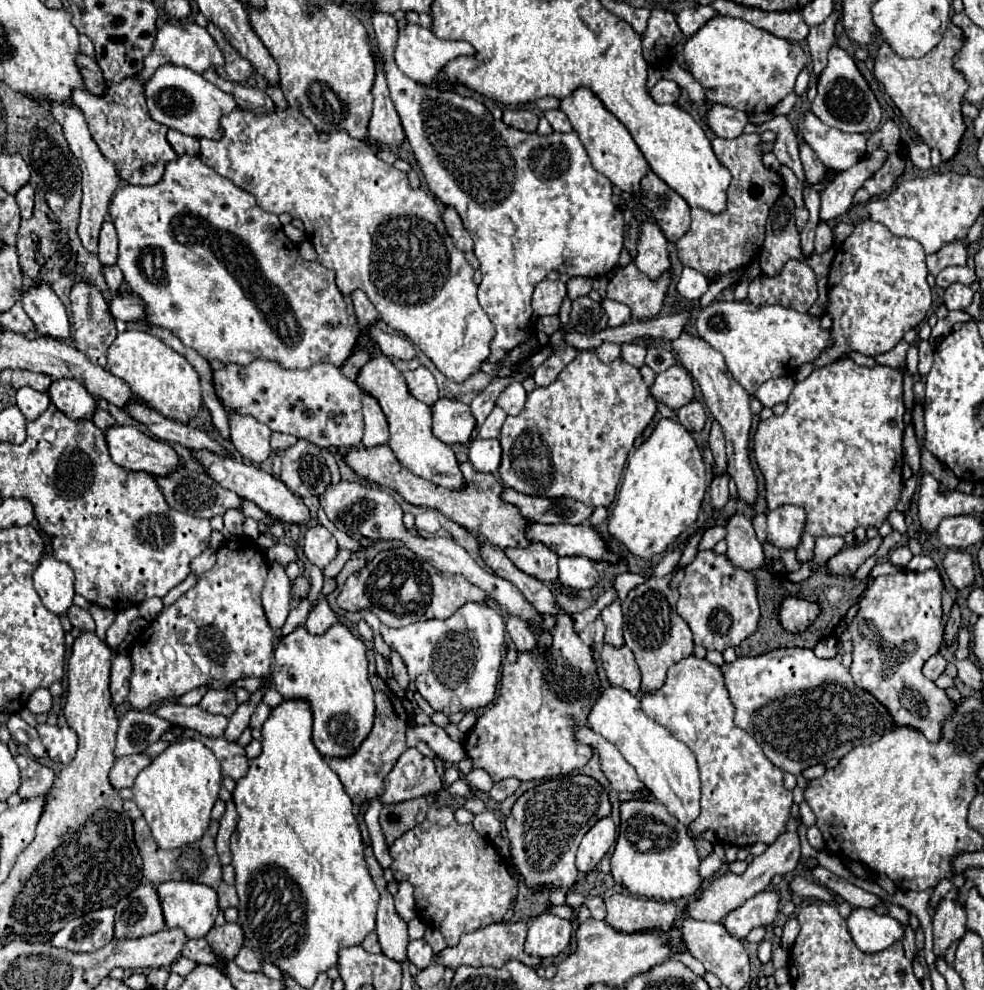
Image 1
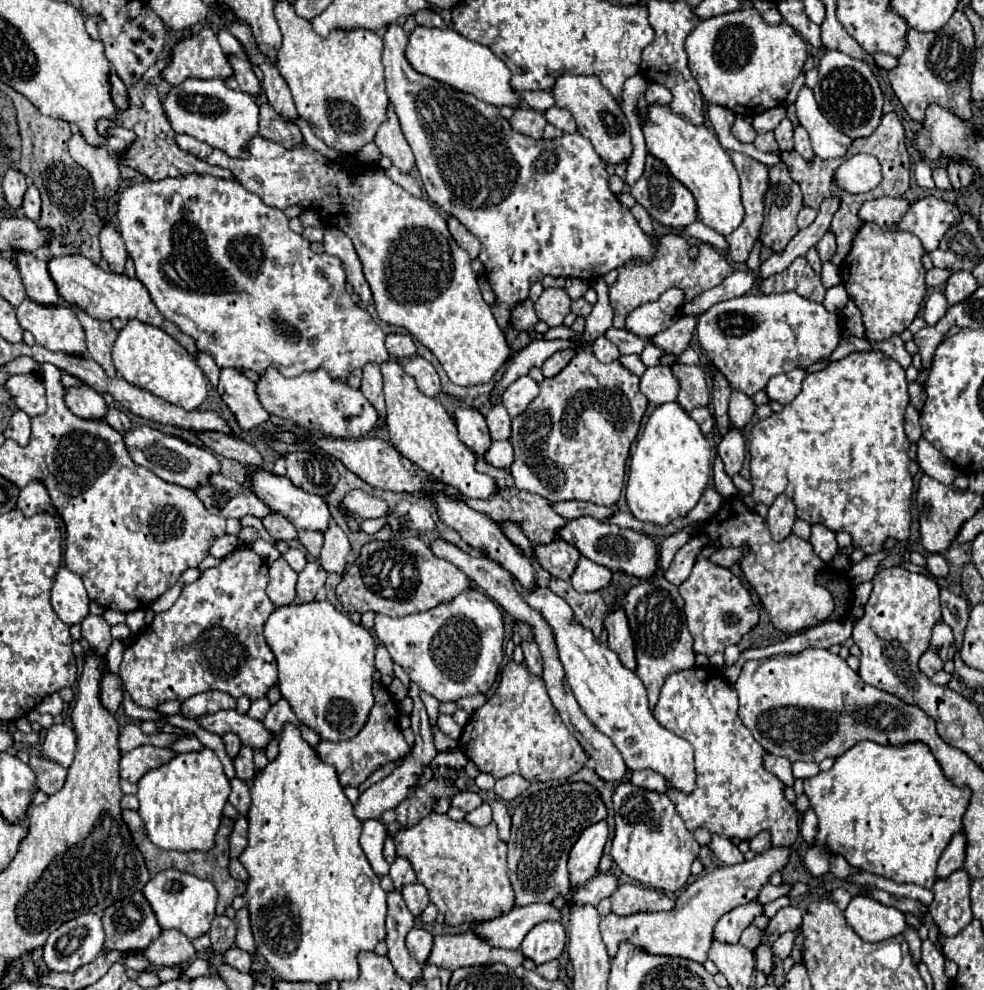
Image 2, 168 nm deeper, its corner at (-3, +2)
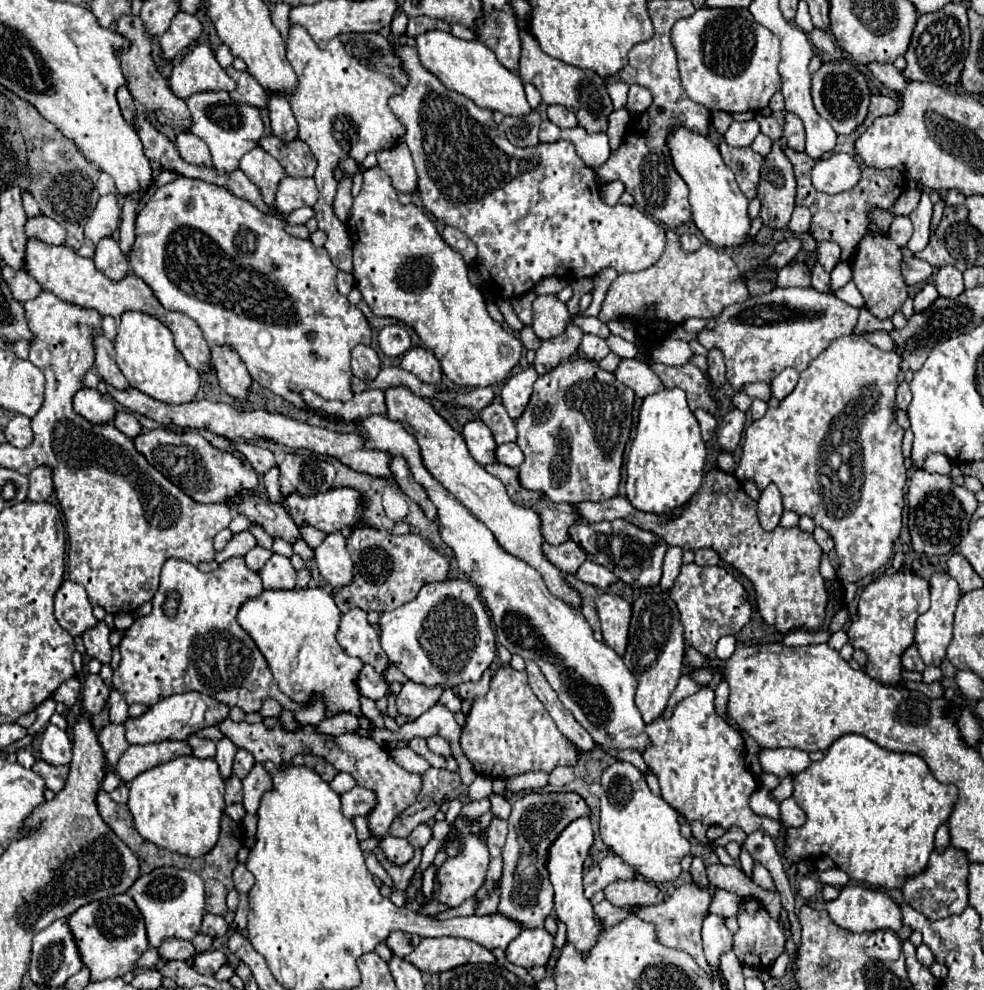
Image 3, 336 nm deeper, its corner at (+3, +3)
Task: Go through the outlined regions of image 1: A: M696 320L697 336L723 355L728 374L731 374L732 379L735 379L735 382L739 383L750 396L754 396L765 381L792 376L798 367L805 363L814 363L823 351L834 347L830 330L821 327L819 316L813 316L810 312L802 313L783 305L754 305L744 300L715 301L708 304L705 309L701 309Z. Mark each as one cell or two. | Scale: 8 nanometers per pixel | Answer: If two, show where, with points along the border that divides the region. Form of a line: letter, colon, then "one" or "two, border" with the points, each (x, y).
A: one

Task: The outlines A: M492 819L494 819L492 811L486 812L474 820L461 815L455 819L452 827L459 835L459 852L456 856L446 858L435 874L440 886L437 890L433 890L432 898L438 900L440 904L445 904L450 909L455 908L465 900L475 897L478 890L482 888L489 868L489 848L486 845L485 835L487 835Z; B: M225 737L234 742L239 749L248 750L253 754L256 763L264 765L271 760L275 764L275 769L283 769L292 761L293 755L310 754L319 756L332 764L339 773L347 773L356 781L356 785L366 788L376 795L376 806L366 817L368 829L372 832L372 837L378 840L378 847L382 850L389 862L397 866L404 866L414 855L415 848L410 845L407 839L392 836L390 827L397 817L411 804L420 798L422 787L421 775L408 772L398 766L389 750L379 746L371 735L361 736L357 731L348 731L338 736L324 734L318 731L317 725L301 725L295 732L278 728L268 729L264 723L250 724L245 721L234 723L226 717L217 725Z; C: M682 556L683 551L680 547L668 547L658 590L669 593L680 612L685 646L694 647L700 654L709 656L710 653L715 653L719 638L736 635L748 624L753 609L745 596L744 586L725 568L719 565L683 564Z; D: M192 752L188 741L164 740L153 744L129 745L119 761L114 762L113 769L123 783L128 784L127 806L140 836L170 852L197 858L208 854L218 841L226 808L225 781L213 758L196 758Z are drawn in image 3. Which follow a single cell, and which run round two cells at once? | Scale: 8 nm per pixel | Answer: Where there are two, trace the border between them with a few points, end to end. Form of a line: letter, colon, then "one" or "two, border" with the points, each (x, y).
A: one
B: one
C: two, border (682, 563), (675, 578), (669, 592)
D: two, border (191, 755), (178, 755), (168, 761), (154, 765), (138, 773), (127, 783)

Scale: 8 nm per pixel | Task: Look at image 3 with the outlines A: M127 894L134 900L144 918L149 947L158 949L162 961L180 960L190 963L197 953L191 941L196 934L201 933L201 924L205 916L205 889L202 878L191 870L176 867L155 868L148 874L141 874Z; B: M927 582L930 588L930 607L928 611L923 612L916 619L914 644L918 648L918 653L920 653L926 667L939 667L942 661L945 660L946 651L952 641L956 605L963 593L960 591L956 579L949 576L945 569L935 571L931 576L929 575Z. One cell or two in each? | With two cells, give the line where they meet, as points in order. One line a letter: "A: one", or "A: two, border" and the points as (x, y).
A: two, border (190, 941), (178, 937), (169, 937), (156, 948)
B: one

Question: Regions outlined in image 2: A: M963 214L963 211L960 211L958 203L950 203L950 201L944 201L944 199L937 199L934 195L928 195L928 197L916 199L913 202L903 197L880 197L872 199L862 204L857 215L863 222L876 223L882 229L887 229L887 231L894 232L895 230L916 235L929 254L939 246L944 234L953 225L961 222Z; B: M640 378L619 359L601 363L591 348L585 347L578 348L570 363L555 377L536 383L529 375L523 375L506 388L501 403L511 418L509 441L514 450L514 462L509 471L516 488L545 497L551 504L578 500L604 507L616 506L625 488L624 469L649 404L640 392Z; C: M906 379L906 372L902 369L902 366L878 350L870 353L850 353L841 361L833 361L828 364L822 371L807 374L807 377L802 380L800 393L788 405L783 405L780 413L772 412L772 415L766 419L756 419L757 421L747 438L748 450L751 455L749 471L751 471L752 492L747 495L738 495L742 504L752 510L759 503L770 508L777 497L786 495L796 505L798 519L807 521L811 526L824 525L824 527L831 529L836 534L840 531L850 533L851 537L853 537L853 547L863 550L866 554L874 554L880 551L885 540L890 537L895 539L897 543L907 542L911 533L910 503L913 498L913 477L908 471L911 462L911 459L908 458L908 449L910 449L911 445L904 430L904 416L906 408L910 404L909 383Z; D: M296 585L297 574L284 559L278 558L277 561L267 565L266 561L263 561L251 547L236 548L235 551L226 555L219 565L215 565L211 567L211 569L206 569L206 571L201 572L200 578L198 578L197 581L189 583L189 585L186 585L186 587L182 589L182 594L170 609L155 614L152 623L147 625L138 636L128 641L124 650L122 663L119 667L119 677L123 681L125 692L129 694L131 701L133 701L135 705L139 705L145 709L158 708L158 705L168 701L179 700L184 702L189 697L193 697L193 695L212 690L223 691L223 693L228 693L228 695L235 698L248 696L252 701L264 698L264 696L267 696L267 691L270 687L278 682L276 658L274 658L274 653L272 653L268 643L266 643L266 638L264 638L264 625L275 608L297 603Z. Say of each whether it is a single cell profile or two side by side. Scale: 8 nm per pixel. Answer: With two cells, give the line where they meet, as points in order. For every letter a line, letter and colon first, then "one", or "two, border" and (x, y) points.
A: two, border (911, 202), (894, 224), (895, 229)
B: two, border (539, 383), (537, 395), (520, 414), (511, 418)
C: one
D: two, border (269, 565), (265, 594), (274, 608)

